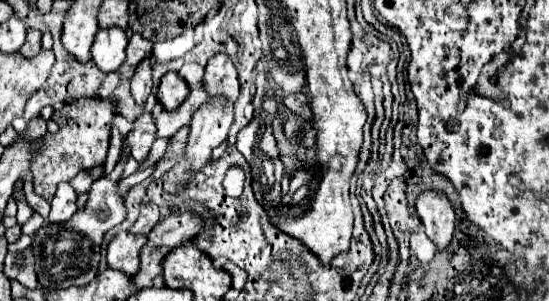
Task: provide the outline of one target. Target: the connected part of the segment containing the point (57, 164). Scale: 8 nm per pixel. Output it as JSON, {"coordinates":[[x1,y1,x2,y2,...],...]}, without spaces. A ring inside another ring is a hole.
{"coordinates":[[76,99,66,103,60,111,52,113,52,121,60,127,56,133,48,133,38,143,38,153,32,157,30,169,34,175,34,193,50,201,58,183,70,181,82,169,90,169,92,165,102,165,108,151,108,139,112,129,112,119,116,113,116,105,110,99]]}

